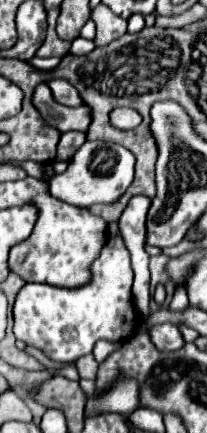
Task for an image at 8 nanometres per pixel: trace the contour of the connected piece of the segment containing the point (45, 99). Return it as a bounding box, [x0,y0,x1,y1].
[34,84,92,132]

